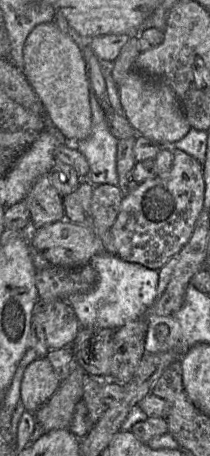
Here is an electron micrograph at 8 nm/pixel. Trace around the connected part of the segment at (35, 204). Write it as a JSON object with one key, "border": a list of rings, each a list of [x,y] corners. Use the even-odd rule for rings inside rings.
{"border":[[[48,174],[34,182],[24,199],[31,213],[33,229],[65,219],[62,198],[53,187]]]}

